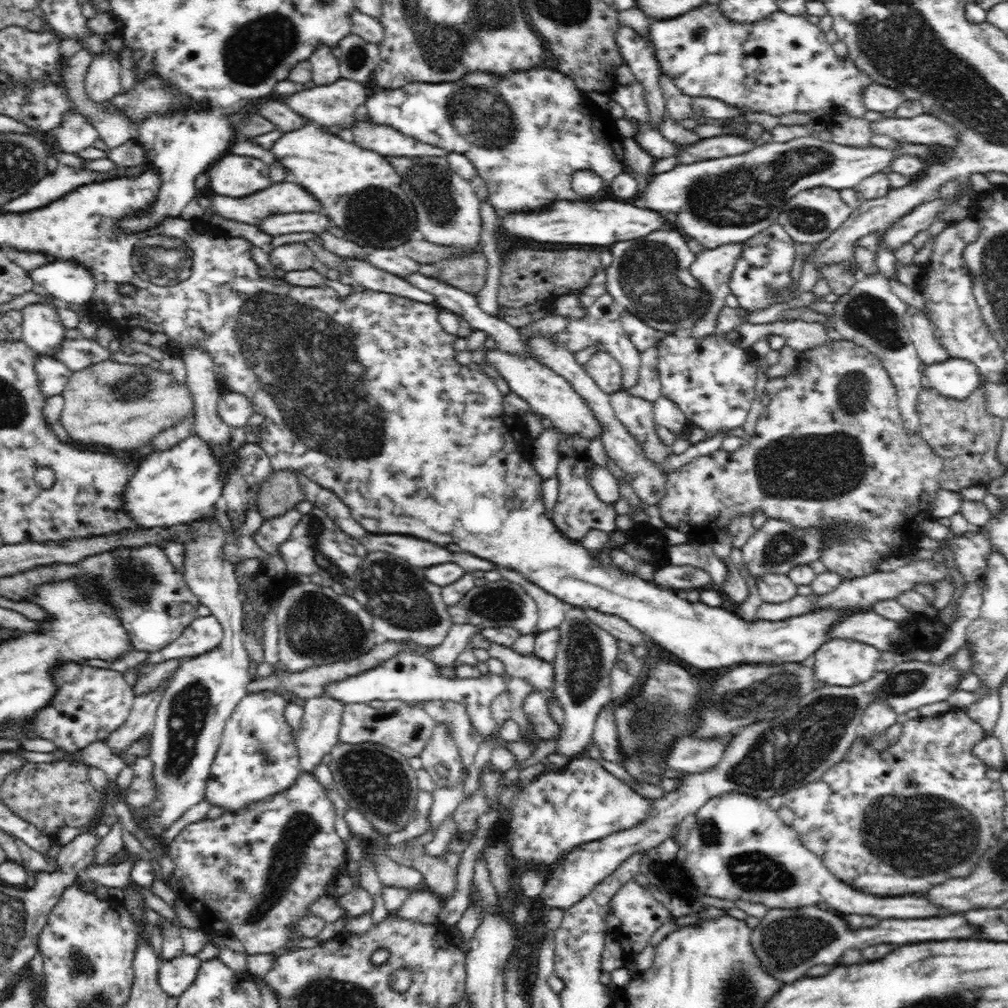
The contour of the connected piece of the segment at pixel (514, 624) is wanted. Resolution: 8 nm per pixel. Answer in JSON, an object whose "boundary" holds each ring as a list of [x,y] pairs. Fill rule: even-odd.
{"boundary":[[[487,582],[484,586],[474,586],[458,602],[458,605],[448,607],[448,613],[454,624],[478,624],[481,628],[510,627],[522,635],[534,633],[539,619],[536,602],[530,597],[524,587],[514,582]]]}

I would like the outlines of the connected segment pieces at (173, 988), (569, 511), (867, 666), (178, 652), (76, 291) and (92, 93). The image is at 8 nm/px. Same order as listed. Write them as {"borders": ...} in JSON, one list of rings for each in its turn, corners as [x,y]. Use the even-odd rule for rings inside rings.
{"borders":[[[[182,955],[172,960],[161,960],[158,983],[169,996],[182,996],[186,988],[196,980],[202,961],[195,955]]],[[[568,437],[558,441],[559,463],[557,464],[557,476],[559,480],[558,496],[554,512],[549,515],[552,522],[558,527],[559,532],[569,540],[581,542],[584,536],[591,530],[603,530],[603,532],[611,533],[616,528],[616,510],[613,503],[605,503],[598,499],[596,491],[592,489],[588,481],[586,481],[587,472],[587,451],[590,442],[582,448],[582,450],[574,449],[572,441]]],[[[832,638],[814,652],[813,670],[816,681],[834,687],[852,687],[867,682],[878,674],[877,662],[880,656],[881,651],[869,644],[845,638]]],[[[212,614],[205,618],[199,617],[186,628],[172,644],[158,652],[148,653],[144,663],[160,664],[172,658],[184,659],[195,657],[217,649],[224,638],[224,629]]],[[[77,260],[47,261],[40,268],[30,270],[29,277],[62,306],[77,304],[84,308],[96,286],[91,270]]],[[[105,51],[93,58],[85,77],[89,100],[104,105],[121,92],[121,55]]]]}

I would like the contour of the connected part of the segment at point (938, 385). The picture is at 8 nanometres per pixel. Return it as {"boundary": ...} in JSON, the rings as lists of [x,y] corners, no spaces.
{"boundary":[[[952,357],[924,369],[928,386],[936,388],[942,396],[964,400],[981,384],[977,366],[969,360]]]}

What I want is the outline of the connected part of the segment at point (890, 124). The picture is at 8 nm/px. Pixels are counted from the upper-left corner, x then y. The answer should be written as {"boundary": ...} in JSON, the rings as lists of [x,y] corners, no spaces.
{"boundary":[[[923,113],[913,118],[885,118],[870,122],[874,135],[886,135],[899,144],[941,144],[954,147],[958,142],[958,131],[942,120]]]}

